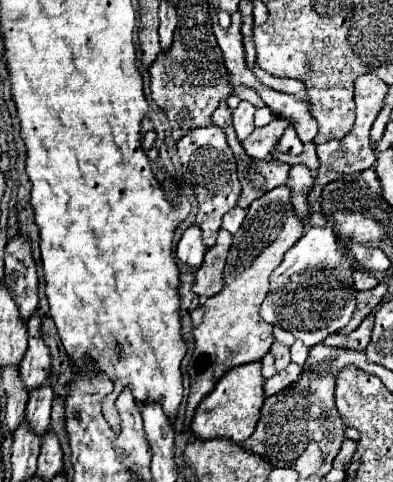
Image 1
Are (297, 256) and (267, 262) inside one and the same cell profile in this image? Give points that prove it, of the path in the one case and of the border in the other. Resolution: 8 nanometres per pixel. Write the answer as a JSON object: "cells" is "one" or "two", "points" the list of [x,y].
{"cells":"two","points":[[261,317],[261,306],[267,297],[268,291],[270,291],[271,274],[281,265],[285,254],[295,245],[295,242],[303,237],[308,226]]}

